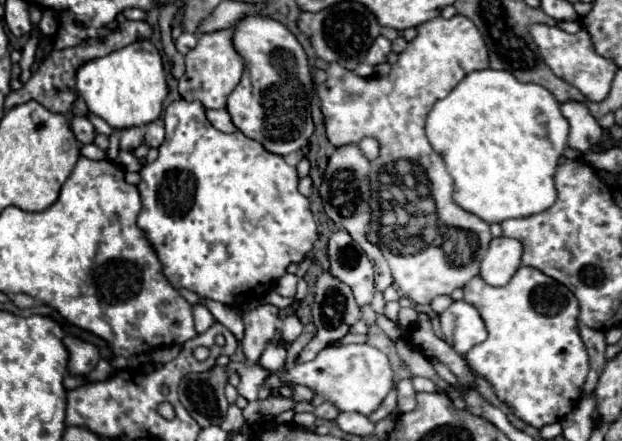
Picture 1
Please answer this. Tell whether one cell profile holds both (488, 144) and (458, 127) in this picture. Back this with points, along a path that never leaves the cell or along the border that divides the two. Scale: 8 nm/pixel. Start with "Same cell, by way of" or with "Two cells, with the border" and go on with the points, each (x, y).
Same cell, by way of (469, 125)

